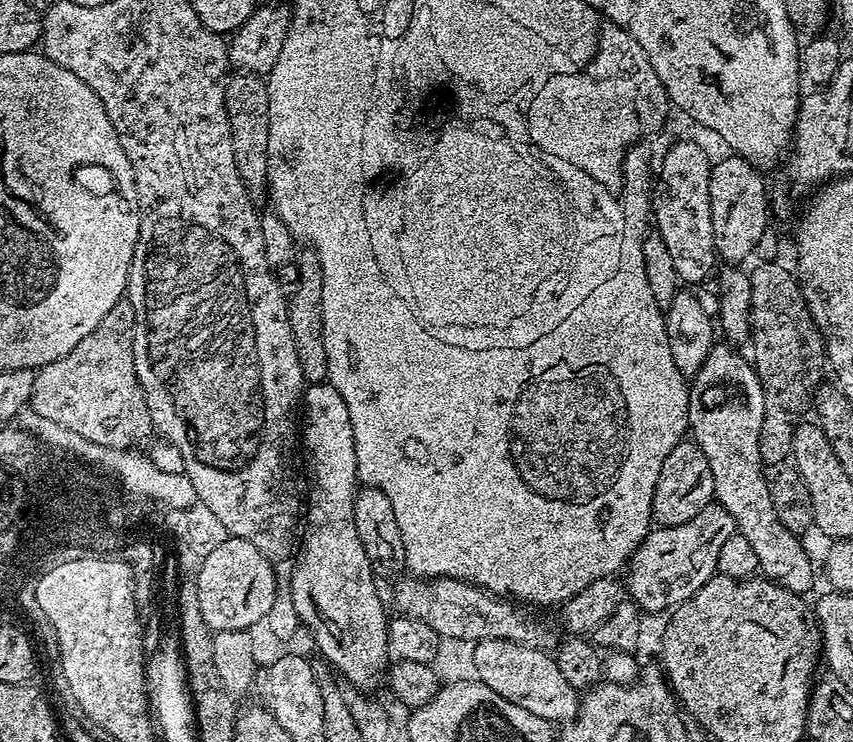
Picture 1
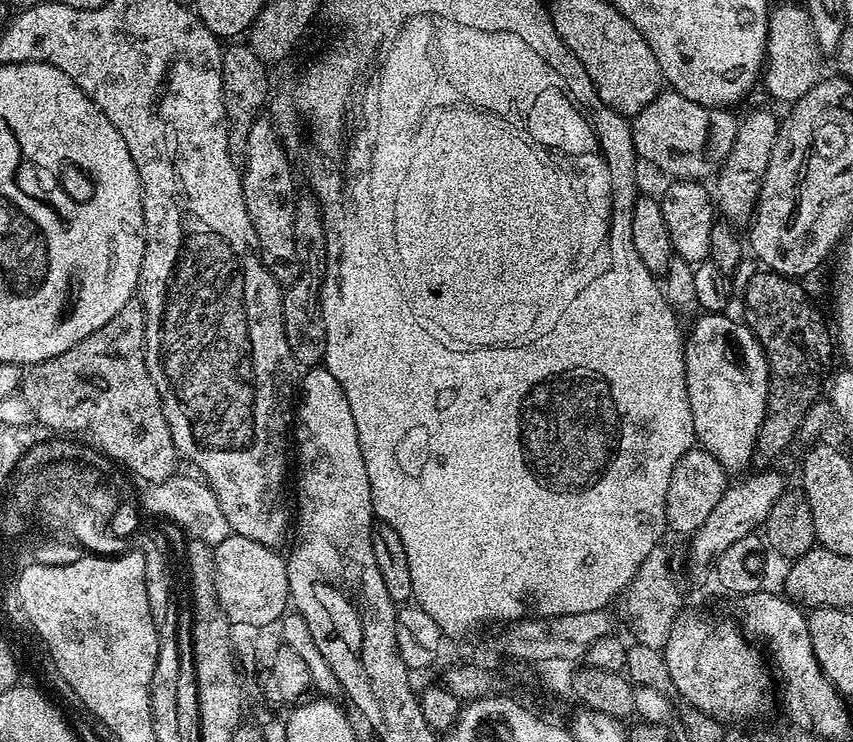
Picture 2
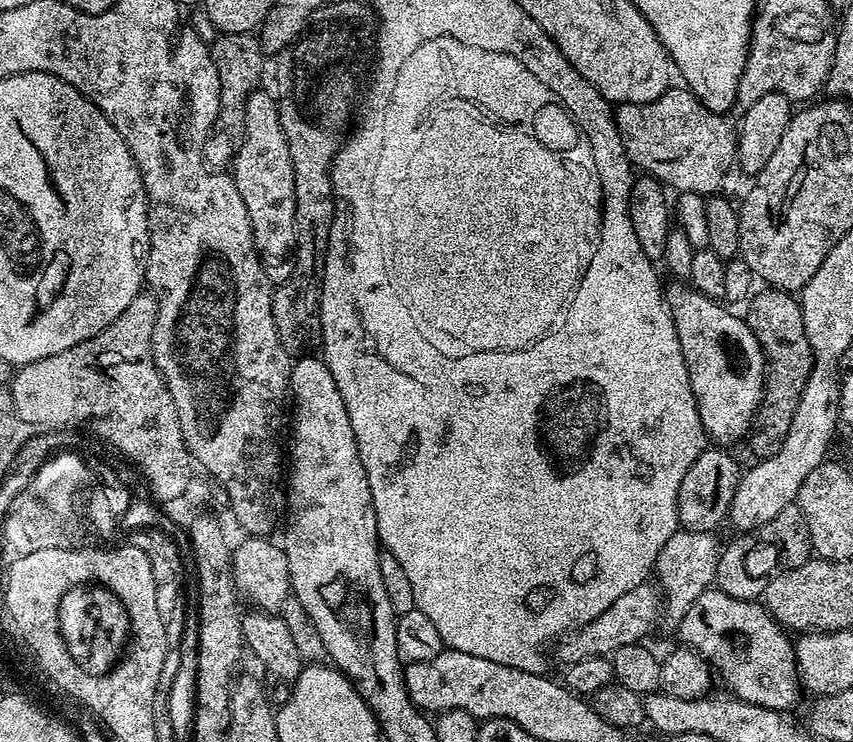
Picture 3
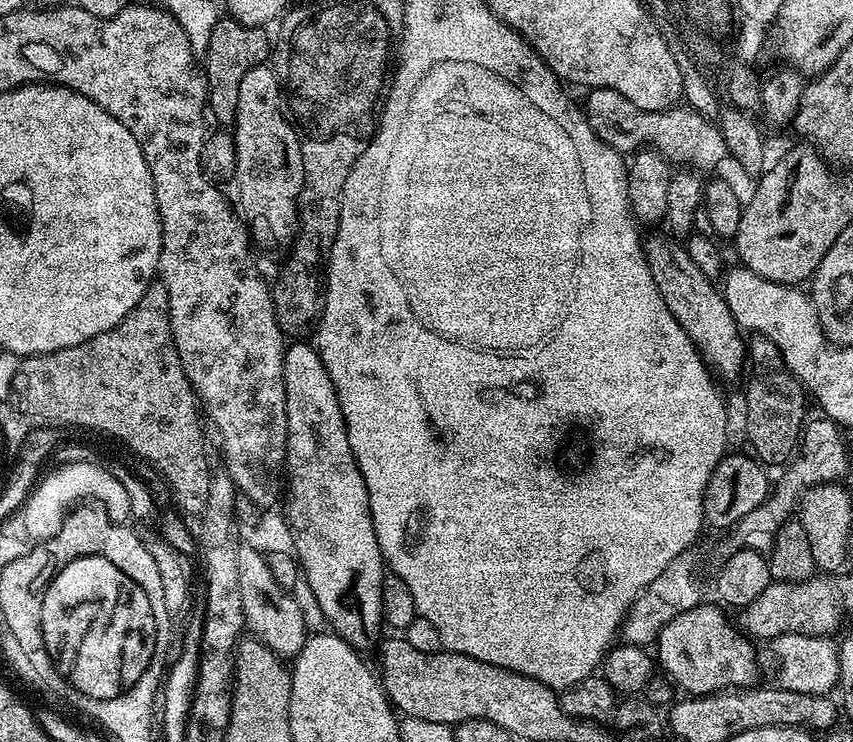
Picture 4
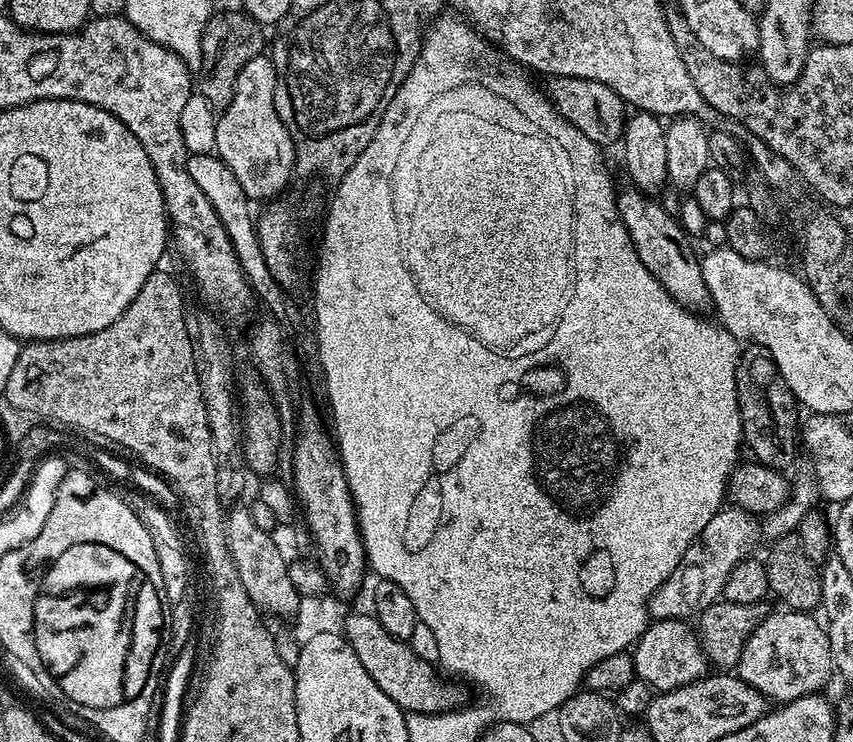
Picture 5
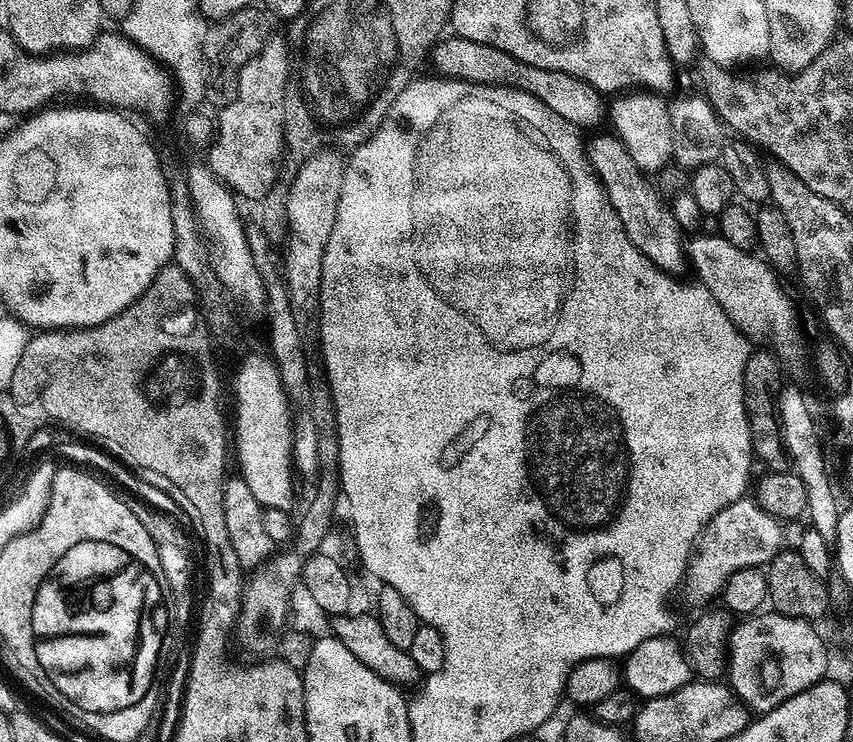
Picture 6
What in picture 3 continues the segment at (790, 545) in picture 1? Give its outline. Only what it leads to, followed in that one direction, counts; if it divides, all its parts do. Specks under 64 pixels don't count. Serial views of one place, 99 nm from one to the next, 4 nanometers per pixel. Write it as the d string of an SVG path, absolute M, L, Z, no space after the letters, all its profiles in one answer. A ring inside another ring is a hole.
M672 282L672 285L667 285L666 299L672 313L672 321L678 330L678 342L682 346L682 354L684 355L684 361L686 362L686 370L690 374L690 390L694 390L694 394L696 395L696 405L698 406L700 421L704 427L705 437L707 437L709 441L715 442L720 446L732 446L728 444L736 444L739 440L741 443L741 441L747 437L748 433L752 431L752 420L756 417L756 411L762 402L762 394L764 393L764 373L766 369L764 367L764 352L760 349L758 338L754 338L754 334L750 330L748 321L743 315L735 316L730 309L723 308L725 305L721 303L721 301L706 298L706 294L702 294L697 288L693 288L687 283Z

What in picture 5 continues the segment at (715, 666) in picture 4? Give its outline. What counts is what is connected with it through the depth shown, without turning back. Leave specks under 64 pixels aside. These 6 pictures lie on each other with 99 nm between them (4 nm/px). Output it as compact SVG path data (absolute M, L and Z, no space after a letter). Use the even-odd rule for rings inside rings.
M658 620L649 623L631 653L639 679L645 680L657 693L674 691L706 676L706 659L697 629L682 620Z

